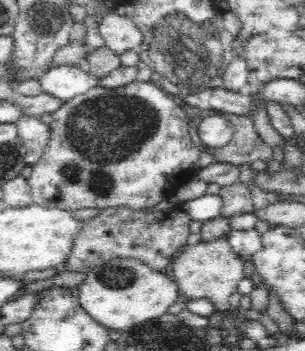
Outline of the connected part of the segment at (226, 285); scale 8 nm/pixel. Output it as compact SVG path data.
M226 236L186 246L169 267L169 274L178 285L180 296L186 296L187 300L208 299L220 312L230 310L229 298L237 292L240 280L245 278L243 272L244 261L232 250Z

